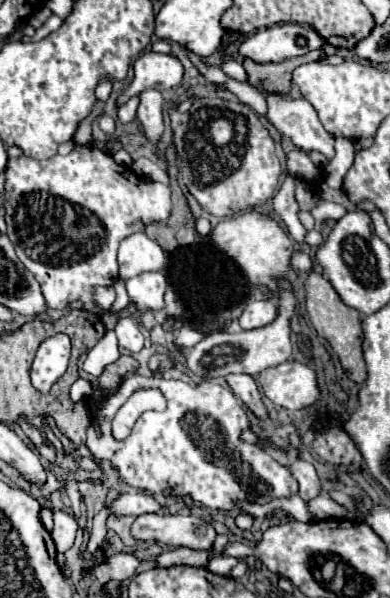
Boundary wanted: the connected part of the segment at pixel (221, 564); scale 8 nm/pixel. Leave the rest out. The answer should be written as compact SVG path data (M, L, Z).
M220 556L210 560L207 569L214 574L226 576L238 563L238 559L231 556Z

